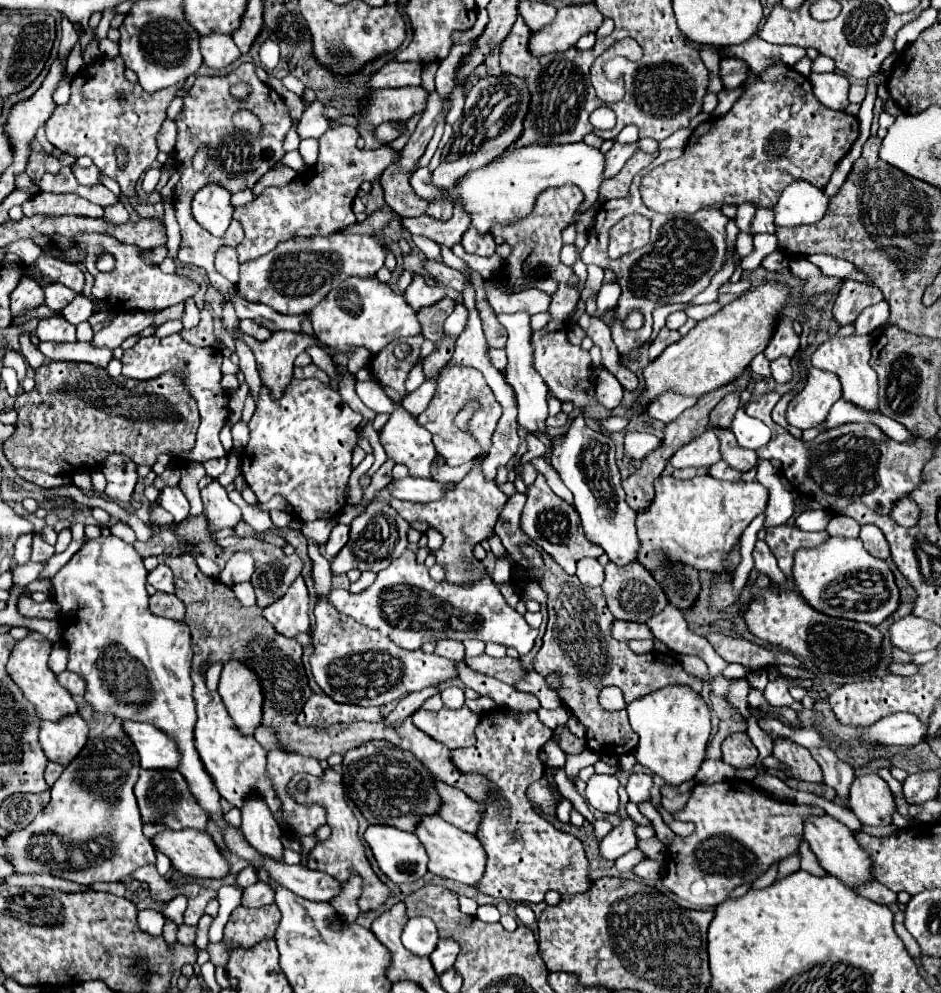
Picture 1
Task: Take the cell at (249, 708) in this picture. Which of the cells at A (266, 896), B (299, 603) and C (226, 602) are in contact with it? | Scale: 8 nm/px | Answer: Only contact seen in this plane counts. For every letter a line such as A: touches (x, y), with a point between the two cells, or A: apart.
A: apart
B: apart
C: touches (257, 679)

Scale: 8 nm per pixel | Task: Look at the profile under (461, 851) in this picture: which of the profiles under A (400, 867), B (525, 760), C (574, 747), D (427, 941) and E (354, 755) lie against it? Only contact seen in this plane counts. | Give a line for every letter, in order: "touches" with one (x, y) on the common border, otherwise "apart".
A: touches (425, 850)
B: touches (485, 860)
C: apart
D: apart
E: touches (420, 819)

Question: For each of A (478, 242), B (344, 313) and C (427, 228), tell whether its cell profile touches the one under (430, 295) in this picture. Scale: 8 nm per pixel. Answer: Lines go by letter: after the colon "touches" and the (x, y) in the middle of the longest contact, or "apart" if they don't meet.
A: apart
B: touches (407, 301)
C: apart

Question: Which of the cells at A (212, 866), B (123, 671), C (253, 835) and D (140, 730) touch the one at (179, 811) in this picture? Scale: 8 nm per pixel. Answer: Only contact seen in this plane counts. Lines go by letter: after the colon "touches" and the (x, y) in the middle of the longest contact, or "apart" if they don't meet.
A: touches (186, 828)
B: touches (193, 795)
C: apart
D: touches (158, 768)

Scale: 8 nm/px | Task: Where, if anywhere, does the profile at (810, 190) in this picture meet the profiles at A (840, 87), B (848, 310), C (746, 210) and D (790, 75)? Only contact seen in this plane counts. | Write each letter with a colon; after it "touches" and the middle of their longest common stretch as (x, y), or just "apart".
A: apart
B: apart
C: apart
D: touches (794, 181)

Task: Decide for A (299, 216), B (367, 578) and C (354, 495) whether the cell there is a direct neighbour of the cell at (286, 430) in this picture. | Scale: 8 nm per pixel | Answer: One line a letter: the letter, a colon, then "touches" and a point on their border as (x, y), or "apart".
A: apart
B: apart
C: touches (347, 486)

